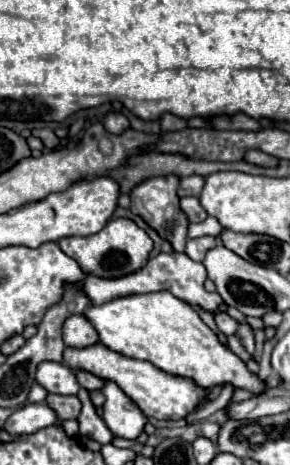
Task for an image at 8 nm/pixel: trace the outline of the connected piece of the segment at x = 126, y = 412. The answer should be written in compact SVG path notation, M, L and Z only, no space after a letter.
M103 380L101 392L105 394L103 420L107 428L119 438L137 438L147 424L147 416L115 382Z

